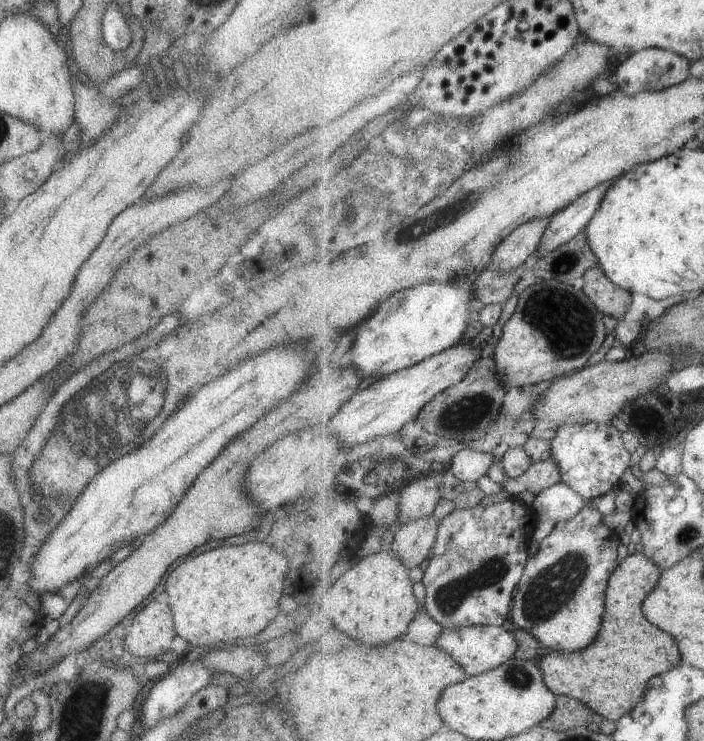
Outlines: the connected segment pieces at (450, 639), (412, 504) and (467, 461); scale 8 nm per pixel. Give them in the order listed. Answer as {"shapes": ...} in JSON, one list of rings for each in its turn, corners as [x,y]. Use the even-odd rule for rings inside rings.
{"shapes":[[[[475,625],[460,629],[445,627],[437,641],[443,650],[466,670],[469,677],[485,674],[514,658],[519,648],[518,640],[507,625]]],[[[429,472],[425,478],[413,481],[400,491],[398,520],[401,525],[433,514],[437,502],[445,497],[439,490],[444,472]]],[[[467,448],[454,456],[448,470],[461,483],[477,482],[485,476],[491,464],[497,465],[497,462],[490,454]]]]}

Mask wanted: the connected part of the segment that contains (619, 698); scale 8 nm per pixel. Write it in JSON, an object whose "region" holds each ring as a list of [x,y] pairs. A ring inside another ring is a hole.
{"region":[[[644,552],[633,553],[619,563],[606,590],[603,630],[583,652],[548,650],[537,660],[547,686],[557,695],[567,695],[587,703],[604,719],[618,721],[642,700],[650,680],[672,671],[682,662],[677,640],[651,624],[643,610],[646,598],[660,583],[662,570]]]}

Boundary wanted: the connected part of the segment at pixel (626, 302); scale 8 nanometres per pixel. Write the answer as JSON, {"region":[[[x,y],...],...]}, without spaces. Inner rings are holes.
{"region":[[[601,266],[591,267],[583,279],[584,291],[604,315],[622,318],[629,312],[633,302],[632,292],[615,284]]]}

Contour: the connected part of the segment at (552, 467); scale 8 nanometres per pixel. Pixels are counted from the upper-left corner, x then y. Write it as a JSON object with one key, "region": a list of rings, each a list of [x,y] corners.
{"region":[[[551,458],[533,463],[529,470],[520,477],[508,477],[503,483],[504,490],[511,498],[517,494],[532,491],[535,495],[556,485],[562,480],[562,474],[556,462]]]}

